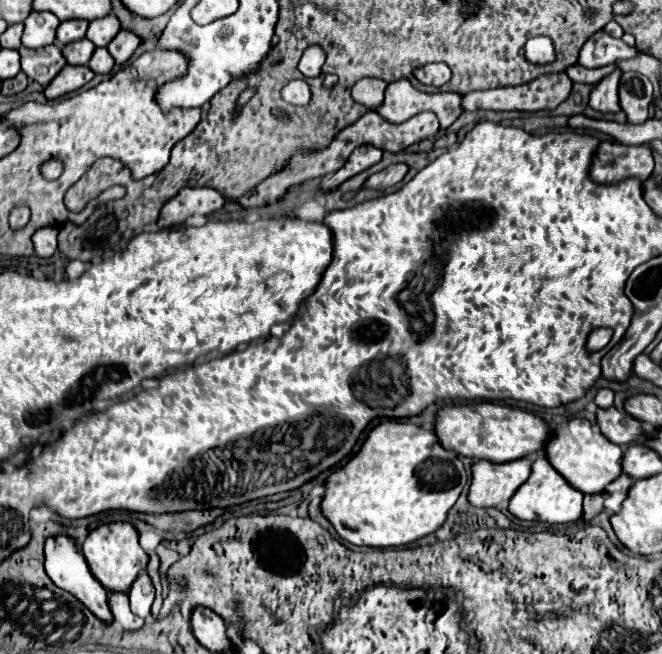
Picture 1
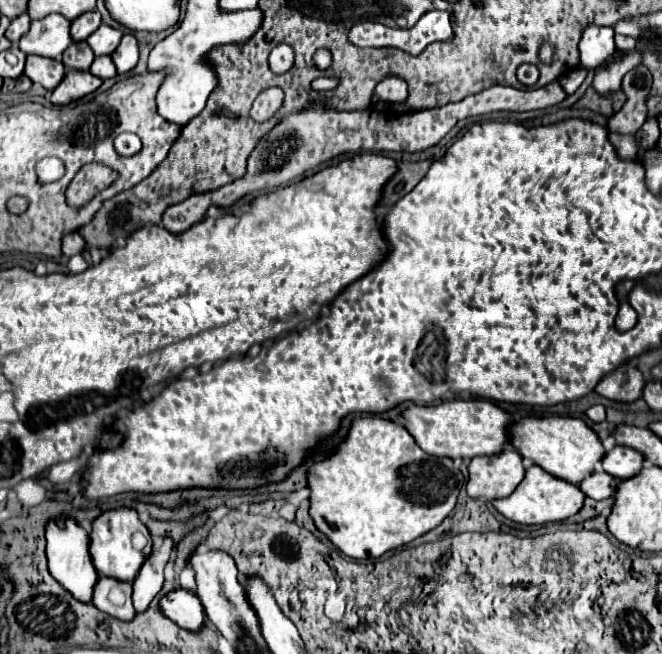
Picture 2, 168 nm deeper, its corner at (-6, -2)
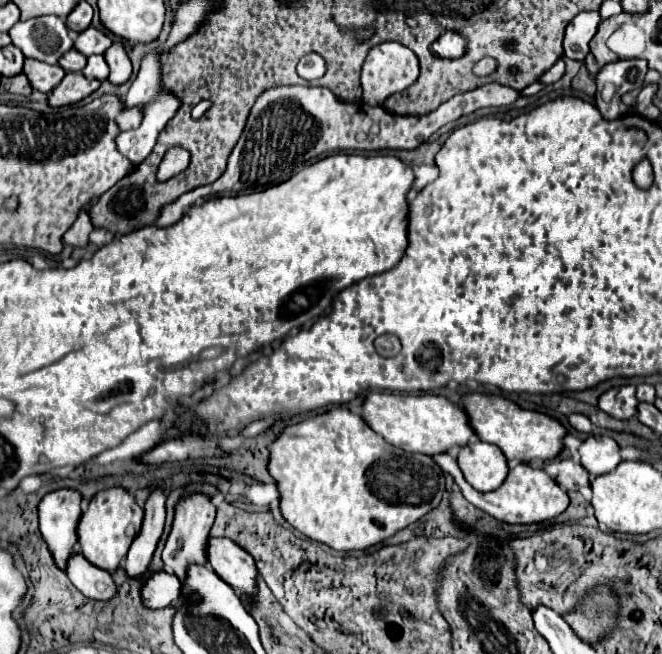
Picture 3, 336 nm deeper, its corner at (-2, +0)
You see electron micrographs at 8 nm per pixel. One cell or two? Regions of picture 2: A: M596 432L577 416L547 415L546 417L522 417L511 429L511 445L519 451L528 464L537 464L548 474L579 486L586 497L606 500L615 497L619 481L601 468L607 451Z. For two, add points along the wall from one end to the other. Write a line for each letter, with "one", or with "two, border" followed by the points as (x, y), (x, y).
A: two, border (600, 466), (589, 474), (579, 485)

